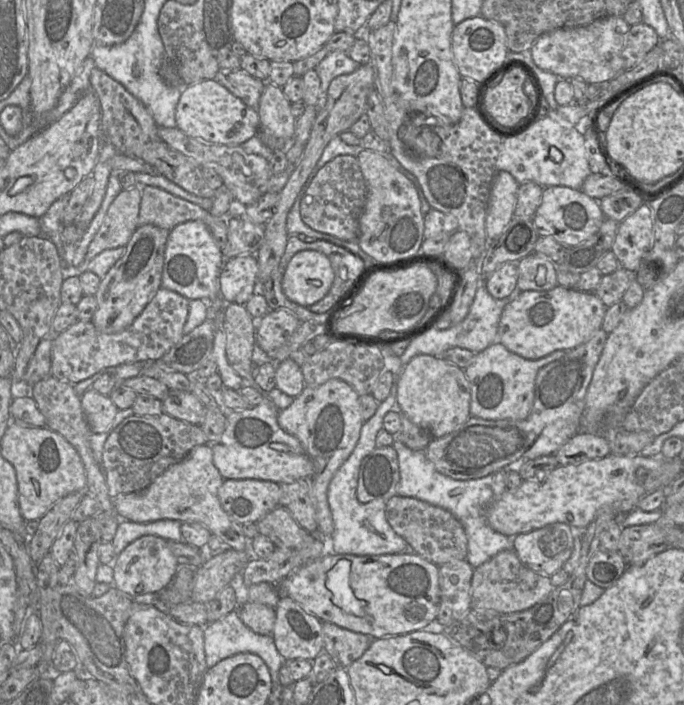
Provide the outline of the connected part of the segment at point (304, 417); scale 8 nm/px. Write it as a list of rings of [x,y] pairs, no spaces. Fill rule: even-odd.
[[[330,379],[319,386],[305,387],[302,393],[294,398],[293,403],[278,414],[277,421],[280,428],[300,442],[313,463],[314,472],[309,479],[310,496],[315,508],[319,538],[326,545],[326,554],[334,554],[331,539],[334,522],[327,500],[328,486],[359,440],[364,424],[359,397],[343,380]]]

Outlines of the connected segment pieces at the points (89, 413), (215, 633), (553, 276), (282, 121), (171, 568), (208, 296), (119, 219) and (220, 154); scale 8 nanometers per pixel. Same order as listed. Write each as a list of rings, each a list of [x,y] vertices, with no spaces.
[[[90,388],[81,395],[81,406],[91,432],[101,434],[112,424],[118,408],[109,396]]]
[[[232,611],[225,617],[207,624],[203,628],[206,664],[212,668],[221,660],[238,653],[253,653],[258,655],[269,668],[273,685],[279,684],[279,671],[285,660],[279,653],[272,635],[260,635],[247,627],[240,619],[237,611]]]
[[[531,253],[517,262],[517,287],[520,291],[544,291],[558,285],[555,263],[541,253]]]
[[[265,82],[256,110],[260,129],[270,131],[278,138],[292,141],[296,118],[291,113],[291,102],[285,97],[282,88],[271,82]]]
[[[153,535],[143,536],[129,544],[118,556],[113,566],[114,586],[132,597],[160,593],[171,584],[178,568],[179,563],[165,539]]]
[[[187,221],[172,228],[166,243],[162,287],[179,293],[188,300],[216,300],[219,277],[226,259],[209,229],[201,221]]]
[[[142,187],[123,189],[108,208],[104,221],[90,242],[78,267],[65,268],[66,276],[79,276],[87,271],[89,262],[107,249],[126,246],[138,227]]]
[[[158,126],[158,136],[172,149],[192,159],[200,167],[213,169],[222,178],[223,184],[230,190],[233,198],[240,203],[251,205],[266,193],[266,183],[273,172],[269,161],[263,156],[248,154],[240,145],[219,145],[189,137],[177,127]]]

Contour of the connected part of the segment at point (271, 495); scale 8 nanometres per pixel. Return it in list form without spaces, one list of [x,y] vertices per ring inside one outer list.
[[[255,479],[224,480],[218,490],[223,511],[239,525],[257,523],[279,506],[281,486]]]

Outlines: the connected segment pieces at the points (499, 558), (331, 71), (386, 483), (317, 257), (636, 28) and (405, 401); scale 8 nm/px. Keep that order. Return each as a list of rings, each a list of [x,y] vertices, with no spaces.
[[[504,550],[475,568],[471,580],[471,609],[508,614],[526,610],[552,590],[550,576],[540,575],[525,566],[514,550]]]
[[[330,52],[314,69],[318,74],[321,86],[319,91],[319,99],[317,101],[317,109],[325,106],[327,101],[328,87],[331,81],[343,74],[350,74],[358,68],[359,64],[352,60],[345,52]]]
[[[394,447],[375,448],[361,462],[357,499],[362,504],[374,500],[387,501],[397,495],[399,481],[399,460]]]
[[[303,250],[288,263],[282,290],[290,301],[307,307],[323,299],[333,281],[334,271],[328,257],[315,250]]]
[[[643,22],[630,26],[623,48],[624,70],[639,64],[661,41],[656,31]]]
[[[420,354],[414,356],[397,377],[397,408],[432,438],[443,437],[470,417],[471,385],[464,369],[442,357]]]

